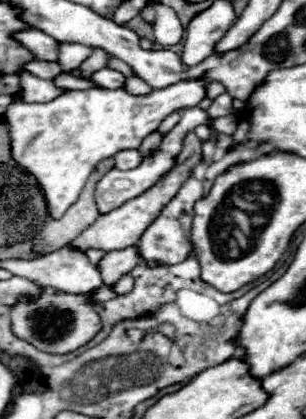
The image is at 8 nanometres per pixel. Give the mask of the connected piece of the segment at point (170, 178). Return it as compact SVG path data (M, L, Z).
M191 131L187 133L185 137L185 145L183 145L183 151L177 159L177 165L171 169L171 173L167 173L157 185L153 185L151 189L147 189L145 193L141 193L139 197L123 203L121 207L113 209L111 213L105 213L105 215L99 215L99 219L87 227L73 243L71 247L79 249L79 251L87 251L87 249L103 249L103 251L115 251L115 249L127 249L127 247L133 247L139 237L143 235L143 231L159 217L159 211L163 211L163 207L179 193L179 187L183 185L183 179L187 179L187 175L193 173L193 169L201 163L203 159L203 151L201 151L201 139Z

